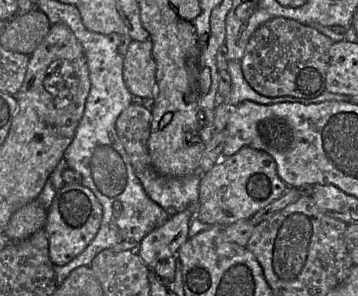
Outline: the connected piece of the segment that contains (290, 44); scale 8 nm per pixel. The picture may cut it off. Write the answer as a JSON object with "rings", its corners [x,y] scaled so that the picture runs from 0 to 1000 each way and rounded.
{"rings":[[[771,57],[701,118],[670,203],[693,284],[740,328],[880,331],[908,301],[911,243],[930,139],[880,95],[832,71]]]}

